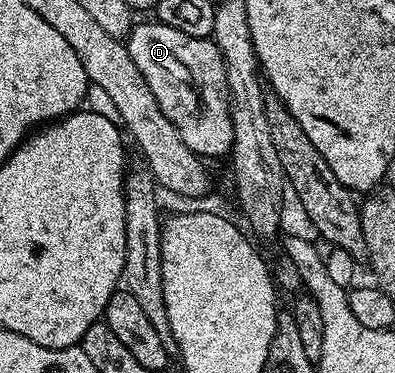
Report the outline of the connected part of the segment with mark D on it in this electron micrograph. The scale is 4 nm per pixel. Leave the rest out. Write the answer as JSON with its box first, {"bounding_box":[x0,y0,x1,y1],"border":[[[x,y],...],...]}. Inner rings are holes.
{"bounding_box":[129,22,233,158],"border":[[[137,22],[129,29],[131,62],[139,66],[139,74],[147,78],[159,110],[167,114],[171,126],[179,130],[179,138],[187,142],[193,153],[202,158],[228,157],[233,150],[233,123],[225,63],[216,44],[212,39],[191,38],[166,24],[152,23]]]}

